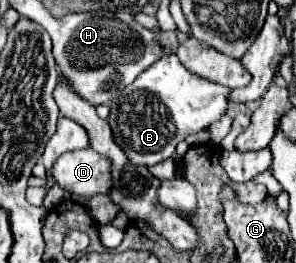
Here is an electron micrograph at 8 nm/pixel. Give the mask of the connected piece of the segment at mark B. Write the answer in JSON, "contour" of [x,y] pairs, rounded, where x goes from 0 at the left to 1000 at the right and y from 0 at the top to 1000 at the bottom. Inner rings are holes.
{"contour":[[[554,209],[534,224],[514,255],[500,255],[473,293],[432,323],[405,361],[378,384],[378,422],[365,445],[365,468],[385,506],[392,551],[426,582],[426,597],[459,627],[527,627],[568,597],[588,589],[595,551],[622,536],[635,513],[669,506],[696,483],[709,483],[723,460],[736,460],[770,422],[770,331],[750,331],[736,316],[696,308],[662,293],[655,278],[628,270],[622,247],[601,232],[595,209]]]}

